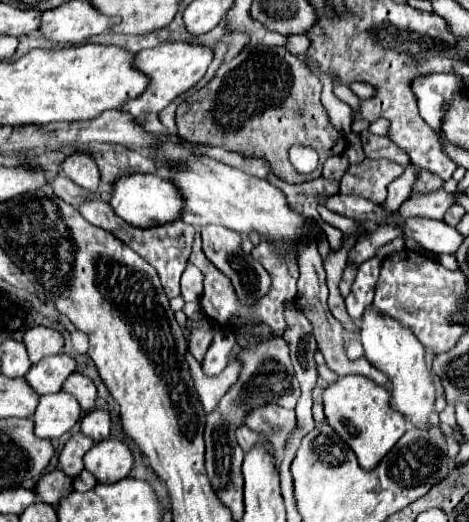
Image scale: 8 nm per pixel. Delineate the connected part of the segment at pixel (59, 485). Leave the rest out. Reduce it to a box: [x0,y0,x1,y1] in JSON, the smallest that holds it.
[34,468,72,506]

